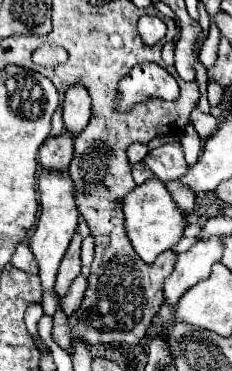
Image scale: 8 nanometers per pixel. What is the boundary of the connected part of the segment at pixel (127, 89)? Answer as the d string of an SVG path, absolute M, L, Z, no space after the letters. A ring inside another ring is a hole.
M138 64L126 78L120 80L116 108L126 112L153 97L173 101L178 98L179 92L178 83L162 66Z

